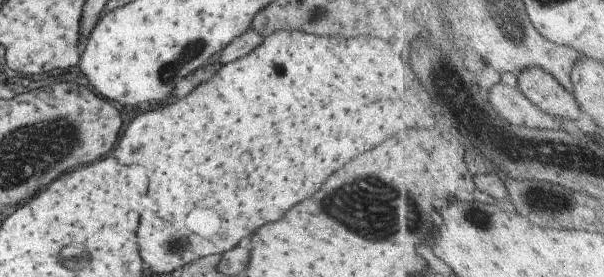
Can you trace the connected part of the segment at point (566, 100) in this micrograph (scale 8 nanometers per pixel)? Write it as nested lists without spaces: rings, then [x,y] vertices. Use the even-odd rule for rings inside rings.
[[[531,66],[521,71],[518,86],[531,104],[545,113],[562,119],[580,116],[580,108],[573,92],[544,67]]]

